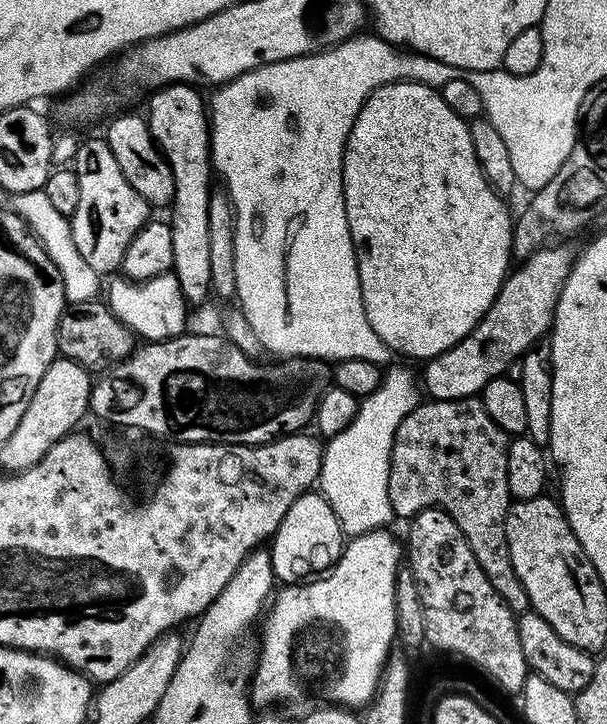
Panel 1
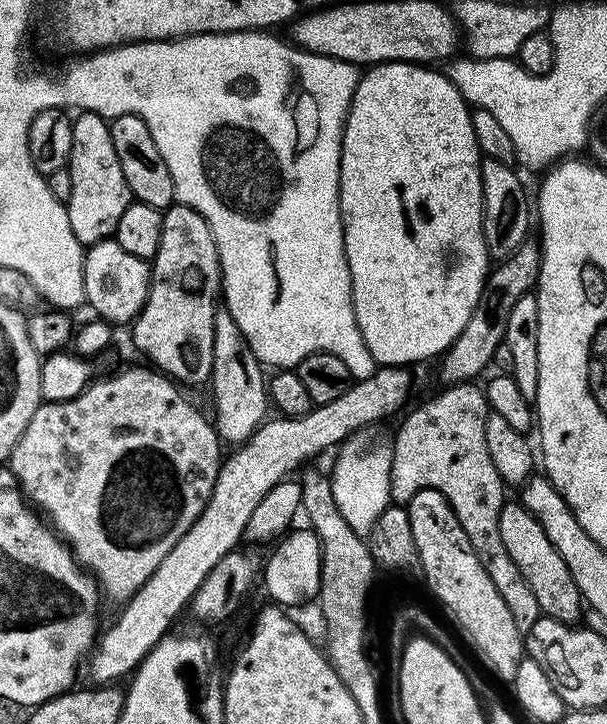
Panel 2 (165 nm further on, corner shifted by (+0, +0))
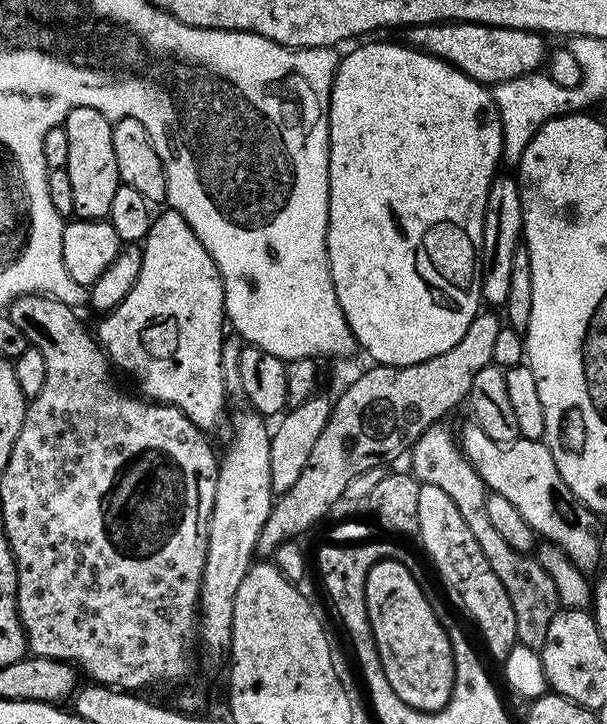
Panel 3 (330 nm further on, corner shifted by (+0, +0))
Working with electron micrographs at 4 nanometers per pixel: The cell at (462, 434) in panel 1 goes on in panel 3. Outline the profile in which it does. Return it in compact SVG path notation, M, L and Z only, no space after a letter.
M447 423L432 424L417 438L410 449L412 465L410 471L421 484L438 486L454 502L454 506L462 514L462 522L474 534L478 542L480 556L486 558L490 570L494 570L494 578L502 582L502 590L506 590L510 598L512 621L518 625L515 639L522 646L530 646L530 650L539 652L546 642L550 622L554 614L558 614L561 605L558 589L553 578L546 572L538 560L527 552L514 550L498 534L498 529L490 522L490 514L486 511L486 502L490 495L488 487L482 482L478 470L466 458L460 446L457 433L447 428Z

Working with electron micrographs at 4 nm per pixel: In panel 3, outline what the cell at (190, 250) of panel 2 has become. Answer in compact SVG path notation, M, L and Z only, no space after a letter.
M164 210L161 216L159 213L153 219L142 241L142 270L138 282L113 312L101 315L99 320L94 335L100 347L119 371L121 368L129 372L140 383L139 391L149 401L173 404L201 430L209 430L223 418L226 405L222 378L222 350L226 346L224 283L214 258L210 258L206 246L198 242L198 234L194 234L190 222L186 222L182 214Z

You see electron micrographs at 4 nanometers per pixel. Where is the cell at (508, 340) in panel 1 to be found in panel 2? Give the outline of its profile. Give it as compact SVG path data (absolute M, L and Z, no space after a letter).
M404 366L377 367L370 378L355 381L346 394L334 398L334 402L313 406L305 416L265 419L249 440L229 451L232 453L229 456L227 453L221 463L214 490L194 526L178 538L174 550L162 558L158 570L154 570L150 579L123 605L124 613L105 632L103 629L97 639L86 660L86 672L88 668L89 674L96 679L93 681L108 686L135 672L147 652L163 636L169 635L176 615L191 605L192 596L198 586L202 586L206 574L239 545L236 543L244 540L246 522L250 522L250 514L254 514L260 499L281 480L289 479L295 468L303 469L312 462L307 460L314 459L319 452L335 449L355 437L361 431L359 428L368 428L383 416L398 411L412 392L412 376L408 372L411 371Z

